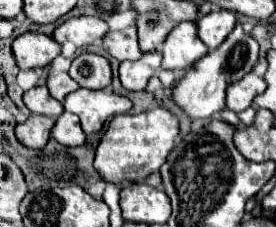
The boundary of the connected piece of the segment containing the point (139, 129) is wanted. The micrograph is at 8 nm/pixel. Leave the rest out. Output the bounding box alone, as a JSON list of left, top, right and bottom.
[94,107,178,185]

